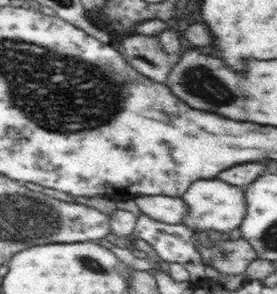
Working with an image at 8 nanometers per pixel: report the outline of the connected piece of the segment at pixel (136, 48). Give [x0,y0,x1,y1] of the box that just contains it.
[121,34,173,83]

